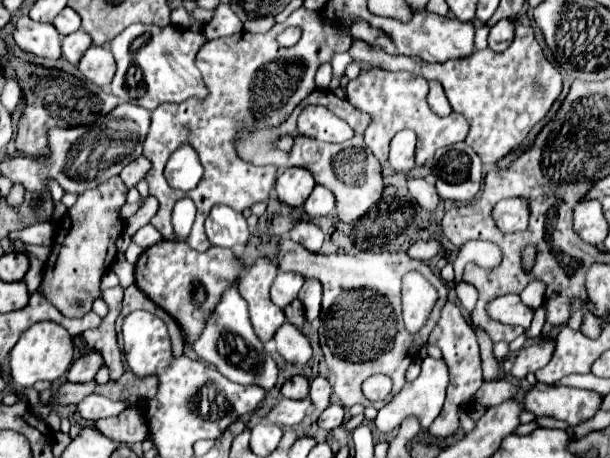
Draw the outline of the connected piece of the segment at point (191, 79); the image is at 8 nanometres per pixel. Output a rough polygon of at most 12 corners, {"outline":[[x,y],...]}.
{"outline":[[132,24],[112,40],[110,92],[156,110],[204,98],[208,38]]}

